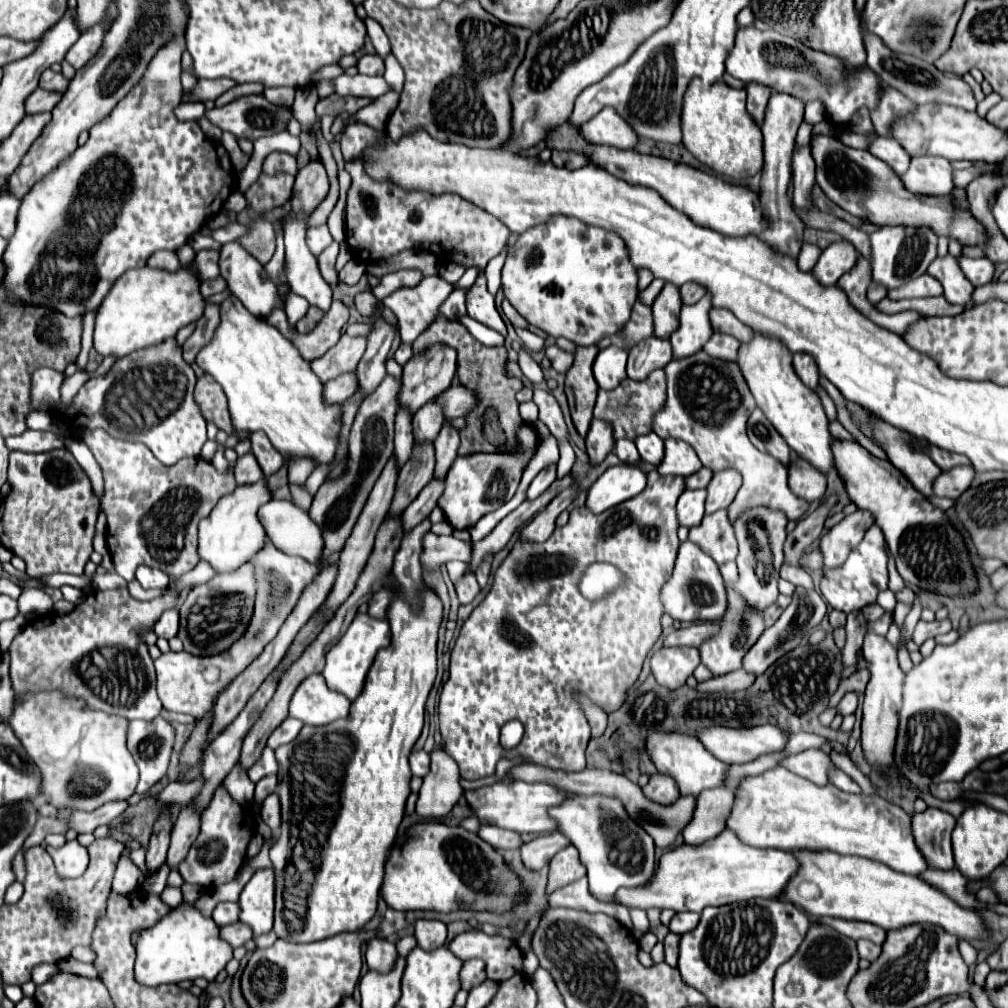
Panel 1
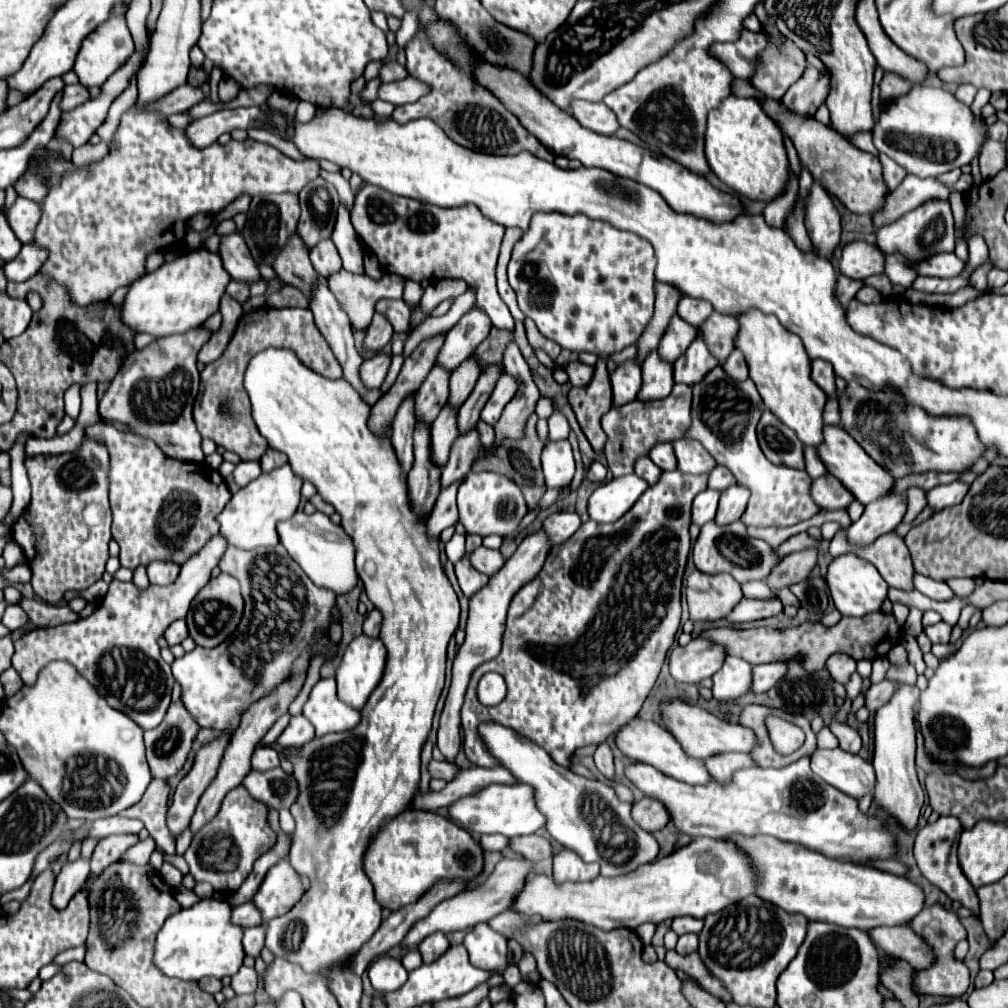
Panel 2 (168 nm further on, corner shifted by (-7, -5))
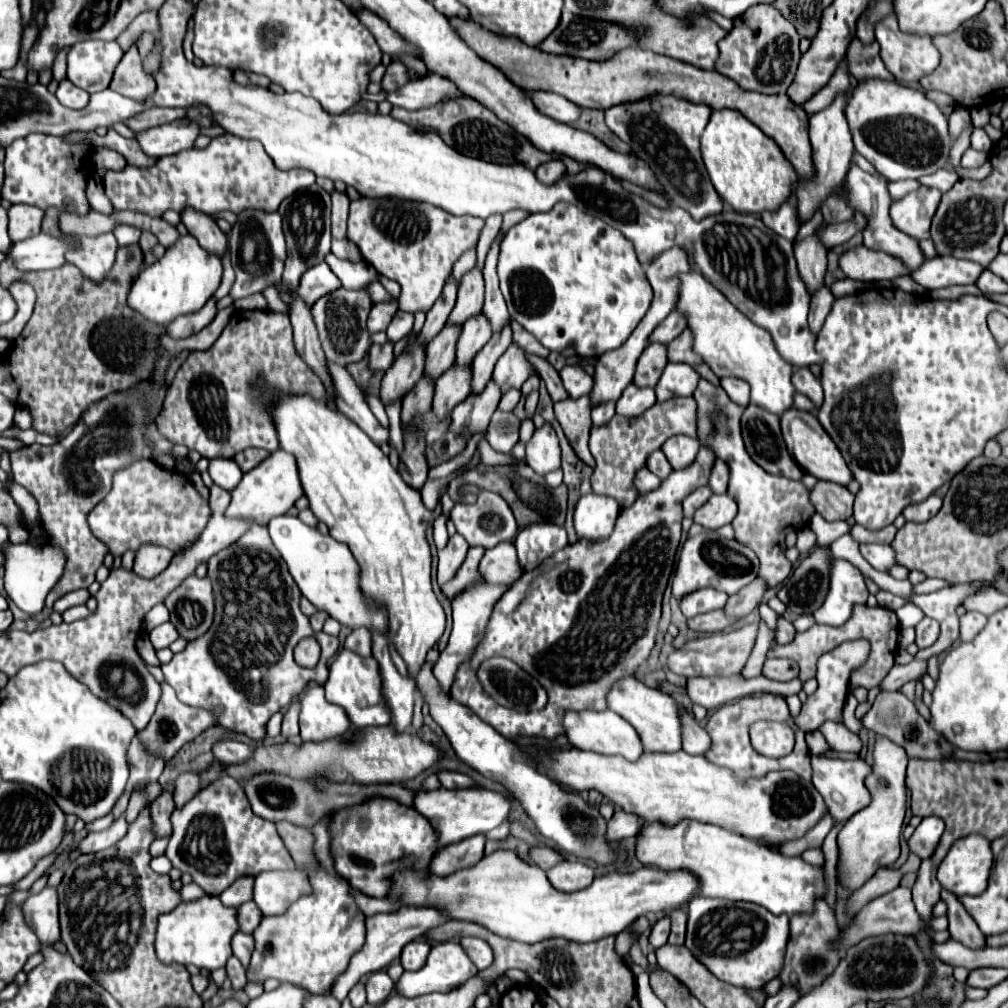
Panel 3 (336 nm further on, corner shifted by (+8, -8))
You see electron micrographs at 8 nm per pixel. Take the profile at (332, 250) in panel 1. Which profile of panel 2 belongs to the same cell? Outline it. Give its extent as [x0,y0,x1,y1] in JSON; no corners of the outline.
[327,269,401,331]

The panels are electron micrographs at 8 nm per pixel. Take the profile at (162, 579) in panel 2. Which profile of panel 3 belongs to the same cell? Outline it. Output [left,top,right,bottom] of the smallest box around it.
[134,544,174,578]

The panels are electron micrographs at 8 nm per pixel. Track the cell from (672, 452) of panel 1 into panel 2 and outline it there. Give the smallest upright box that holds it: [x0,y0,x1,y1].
[673,437,717,475]

